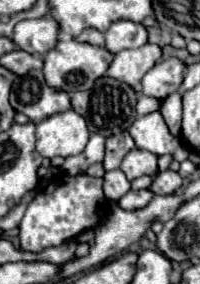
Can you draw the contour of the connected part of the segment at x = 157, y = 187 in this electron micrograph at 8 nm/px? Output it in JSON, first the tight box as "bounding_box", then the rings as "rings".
{"bounding_box":[151,170,183,196],"rings":[[[165,170],[165,172],[159,172],[151,184],[151,192],[153,194],[159,194],[159,196],[169,196],[173,192],[177,192],[179,188],[183,186],[183,178],[177,174],[177,172],[171,172],[171,170]]]}

